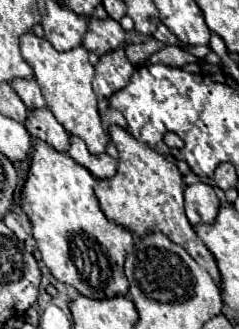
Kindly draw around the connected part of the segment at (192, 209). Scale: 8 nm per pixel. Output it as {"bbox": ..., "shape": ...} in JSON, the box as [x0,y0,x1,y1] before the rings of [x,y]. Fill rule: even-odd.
{"bbox":[185,184,221,226],"shape":[[[191,184],[185,188],[185,212],[193,226],[213,222],[221,202],[209,184]]]}

